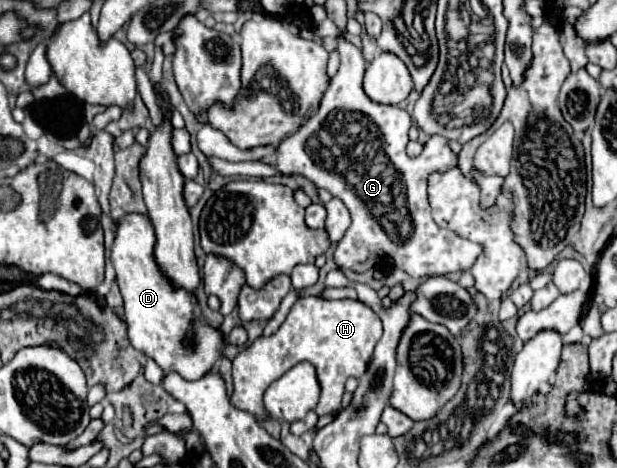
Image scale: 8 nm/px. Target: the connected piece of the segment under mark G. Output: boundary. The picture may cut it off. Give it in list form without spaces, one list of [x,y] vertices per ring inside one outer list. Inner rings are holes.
[[[338,37],[338,53],[340,69],[330,81],[320,109],[300,127],[300,131],[284,139],[280,147],[240,151],[236,145],[228,143],[224,133],[208,127],[206,123],[196,135],[198,149],[204,155],[214,155],[226,161],[270,163],[282,173],[302,175],[316,187],[342,199],[350,209],[352,225],[336,245],[334,261],[338,267],[364,273],[378,261],[392,259],[398,269],[416,279],[468,271],[476,261],[476,255],[480,255],[480,245],[438,227],[432,219],[426,195],[428,175],[456,165],[456,155],[450,151],[448,139],[432,135],[428,145],[424,145],[424,151],[416,159],[410,159],[406,155],[410,115],[396,105],[376,103],[364,93],[362,77],[366,63],[358,47],[348,43],[344,37]],[[314,161],[318,161],[320,171],[314,171]]]

